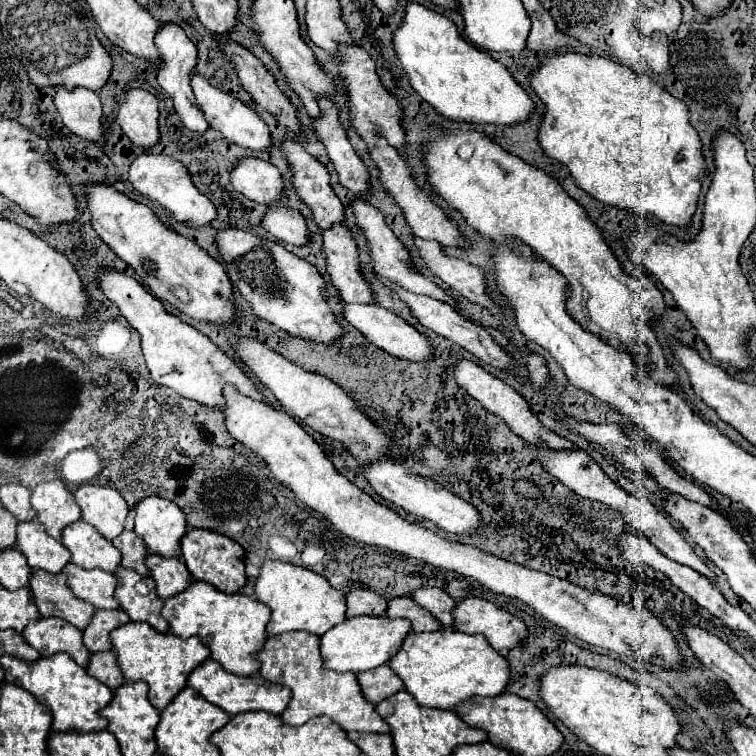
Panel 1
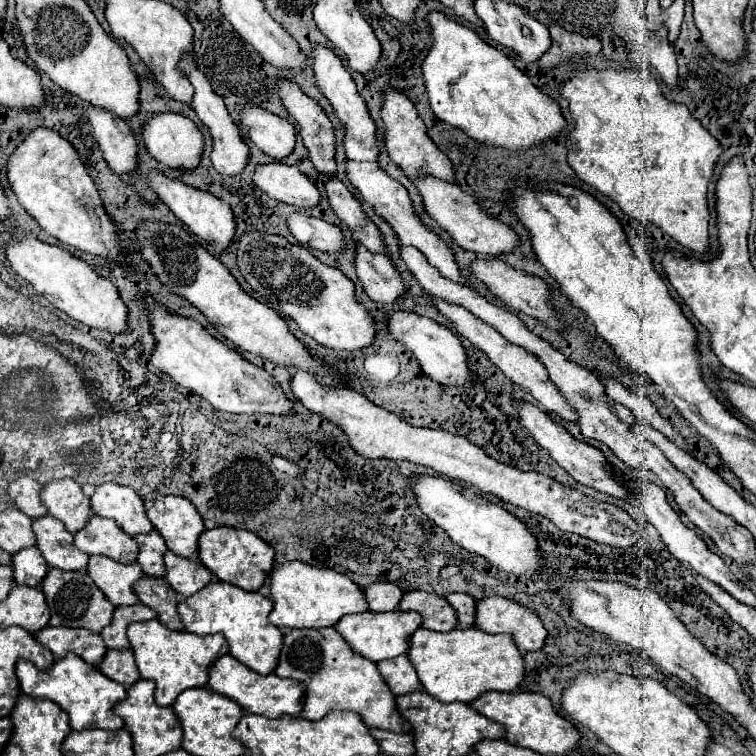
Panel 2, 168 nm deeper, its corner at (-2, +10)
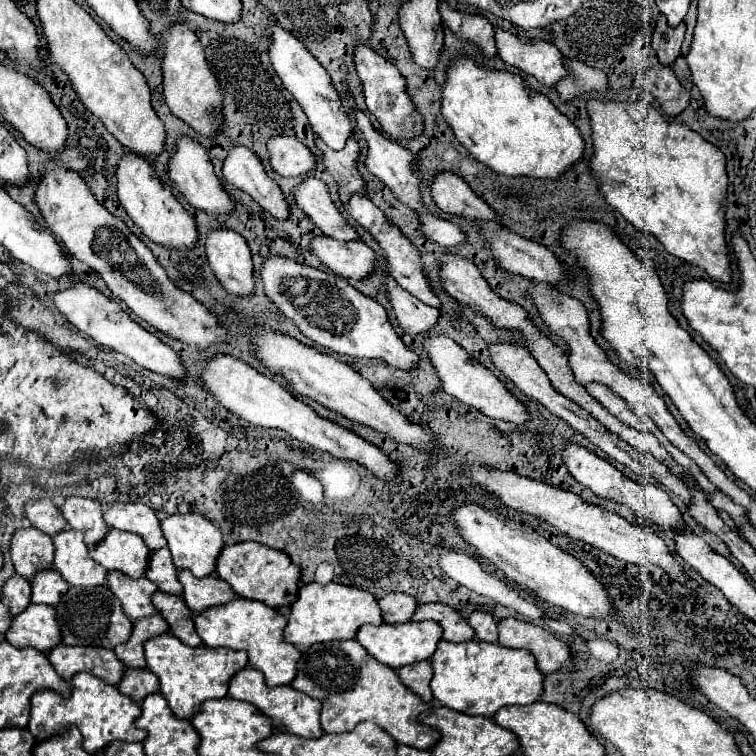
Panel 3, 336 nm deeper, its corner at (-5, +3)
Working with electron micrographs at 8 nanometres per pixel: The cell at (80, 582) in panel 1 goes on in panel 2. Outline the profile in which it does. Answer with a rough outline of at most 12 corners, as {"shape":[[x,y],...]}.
{"shape":[[90,556],[88,574],[114,606],[138,602],[140,564]]}

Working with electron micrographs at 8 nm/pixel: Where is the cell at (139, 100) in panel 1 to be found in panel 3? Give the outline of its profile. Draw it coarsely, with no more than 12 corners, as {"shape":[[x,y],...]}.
{"shape":[[181,135],[167,175],[185,199],[229,215],[233,199],[213,173],[209,151]]}

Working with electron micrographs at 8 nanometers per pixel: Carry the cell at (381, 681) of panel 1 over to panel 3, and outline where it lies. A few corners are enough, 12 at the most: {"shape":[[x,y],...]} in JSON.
{"shape":[[429,661],[397,669],[401,683],[425,703],[433,699]]}

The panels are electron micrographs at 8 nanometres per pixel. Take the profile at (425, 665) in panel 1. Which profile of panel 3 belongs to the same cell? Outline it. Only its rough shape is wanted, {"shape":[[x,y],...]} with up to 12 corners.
{"shape":[[439,641],[433,697],[491,717],[531,705],[543,673],[525,649]]}

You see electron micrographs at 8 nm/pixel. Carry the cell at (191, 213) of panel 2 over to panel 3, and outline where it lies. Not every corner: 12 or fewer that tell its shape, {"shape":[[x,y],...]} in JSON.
{"shape":[[207,231],[207,259],[233,295],[253,293],[245,237]]}

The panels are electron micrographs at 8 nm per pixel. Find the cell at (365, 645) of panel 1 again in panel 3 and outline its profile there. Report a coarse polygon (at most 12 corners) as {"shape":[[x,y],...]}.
{"shape":[[433,621],[359,627],[355,639],[399,669],[429,659],[441,639]]}

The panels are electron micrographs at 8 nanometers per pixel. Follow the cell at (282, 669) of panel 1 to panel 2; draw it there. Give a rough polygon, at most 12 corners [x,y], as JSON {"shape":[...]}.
{"shape":[[334,628],[286,632],[276,674],[302,718],[352,710],[412,732],[376,664]]}

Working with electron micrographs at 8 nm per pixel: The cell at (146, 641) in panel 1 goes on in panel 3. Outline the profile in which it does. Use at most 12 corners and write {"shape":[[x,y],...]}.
{"shape":[[171,633],[143,647],[171,713],[191,719],[225,697],[245,651],[189,647]]}

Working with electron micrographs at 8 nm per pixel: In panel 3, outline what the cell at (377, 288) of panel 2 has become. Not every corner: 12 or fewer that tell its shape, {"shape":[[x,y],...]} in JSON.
{"shape":[[385,275],[399,325],[413,335],[437,323],[439,309],[409,295]]}

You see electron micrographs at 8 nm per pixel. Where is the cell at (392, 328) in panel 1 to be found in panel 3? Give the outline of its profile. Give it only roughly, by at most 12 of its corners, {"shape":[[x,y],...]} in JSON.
{"shape":[[445,335],[423,341],[441,389],[481,413],[523,423],[507,387]]}

